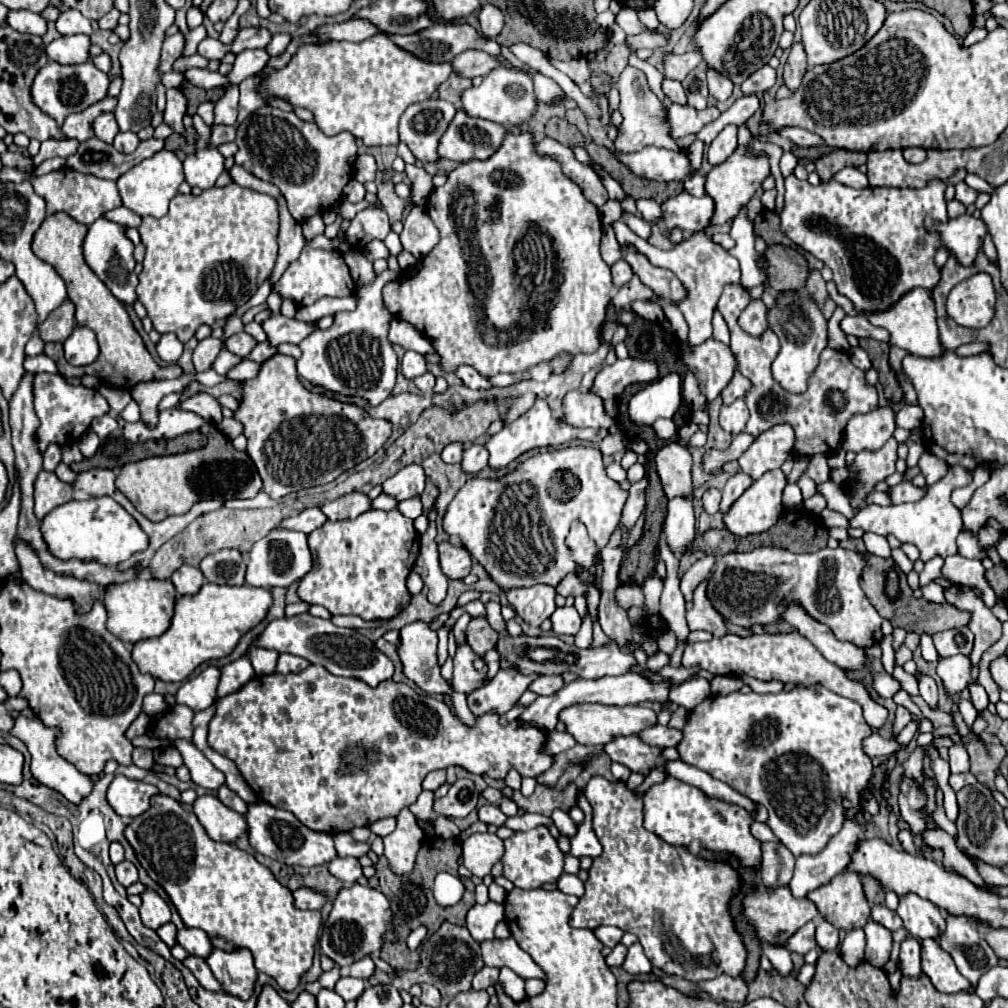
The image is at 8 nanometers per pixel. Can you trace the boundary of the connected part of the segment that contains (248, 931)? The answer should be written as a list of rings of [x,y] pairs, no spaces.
[[[164,794],[154,796],[154,802],[146,810],[146,814],[132,818],[132,822],[124,830],[124,836],[134,848],[136,858],[144,866],[148,876],[166,890],[182,922],[188,928],[204,930],[210,942],[224,952],[234,952],[238,948],[250,950],[256,968],[272,976],[284,992],[292,992],[300,984],[300,978],[312,968],[314,946],[318,942],[322,914],[312,910],[298,910],[294,906],[292,890],[282,886],[274,878],[270,868],[260,864],[252,854],[232,844],[210,840],[204,826],[198,822],[196,814],[184,810],[180,802]]]

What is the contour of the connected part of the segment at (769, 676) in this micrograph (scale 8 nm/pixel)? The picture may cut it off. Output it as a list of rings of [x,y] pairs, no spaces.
[[[798,632],[790,634],[754,634],[750,638],[740,638],[734,634],[728,634],[726,638],[712,638],[710,642],[694,642],[688,644],[684,654],[682,654],[682,664],[684,666],[702,666],[704,670],[716,674],[716,676],[738,676],[738,674],[748,674],[756,680],[780,680],[784,684],[794,682],[798,686],[812,686],[812,684],[822,684],[828,690],[856,700],[862,710],[864,718],[872,728],[880,728],[888,718],[888,710],[880,704],[876,704],[866,688],[850,678],[846,678],[846,672],[832,662],[828,662],[816,646],[806,642]]]

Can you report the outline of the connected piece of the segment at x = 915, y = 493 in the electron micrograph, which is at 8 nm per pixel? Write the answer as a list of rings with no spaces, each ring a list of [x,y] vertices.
[[[900,482],[898,486],[892,486],[888,490],[888,496],[894,504],[904,504],[904,502],[916,502],[926,494],[926,488],[916,488],[912,482]]]

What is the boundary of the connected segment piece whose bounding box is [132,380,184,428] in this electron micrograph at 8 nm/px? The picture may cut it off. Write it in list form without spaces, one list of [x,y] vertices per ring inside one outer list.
[[[152,380],[140,382],[132,388],[132,398],[140,406],[140,420],[154,428],[158,424],[158,404],[170,392],[180,392],[184,386],[180,380]]]

